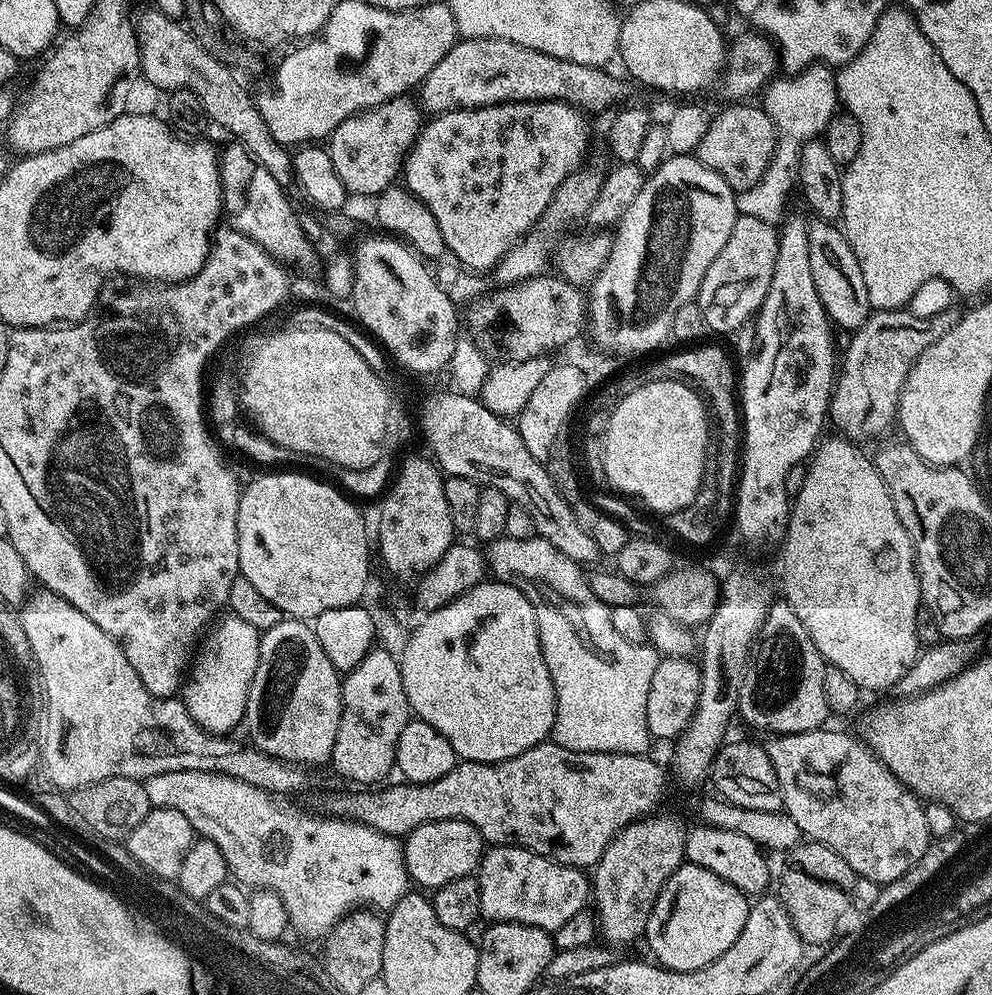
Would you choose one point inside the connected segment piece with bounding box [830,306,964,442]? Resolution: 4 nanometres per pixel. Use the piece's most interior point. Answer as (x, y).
(866, 396)

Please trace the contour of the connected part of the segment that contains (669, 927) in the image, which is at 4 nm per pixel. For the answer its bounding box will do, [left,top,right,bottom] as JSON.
[642,862,749,972]

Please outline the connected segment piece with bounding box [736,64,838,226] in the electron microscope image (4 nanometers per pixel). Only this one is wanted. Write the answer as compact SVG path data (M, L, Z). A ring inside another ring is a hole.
M812 64L799 74L784 74L773 79L763 89L762 96L768 99L762 104L764 113L776 127L774 158L770 158L766 174L762 174L762 178L758 178L750 190L736 193L736 211L739 215L759 218L761 222L776 226L785 219L784 210L792 196L792 187L793 190L797 187L804 145L823 134L833 116L837 115L836 72L829 65Z

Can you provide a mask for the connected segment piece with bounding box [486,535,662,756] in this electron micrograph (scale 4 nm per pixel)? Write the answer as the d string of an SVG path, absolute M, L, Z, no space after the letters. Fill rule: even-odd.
M504 536L487 545L486 555L491 575L501 584L522 590L530 606L534 606L542 658L546 658L546 670L550 670L556 691L556 721L551 734L554 743L575 752L645 755L650 745L646 694L650 694L650 681L654 679L654 670L658 670L662 656L647 643L624 641L610 623L612 609L600 601L594 590L590 590L585 569L540 536L529 540Z

